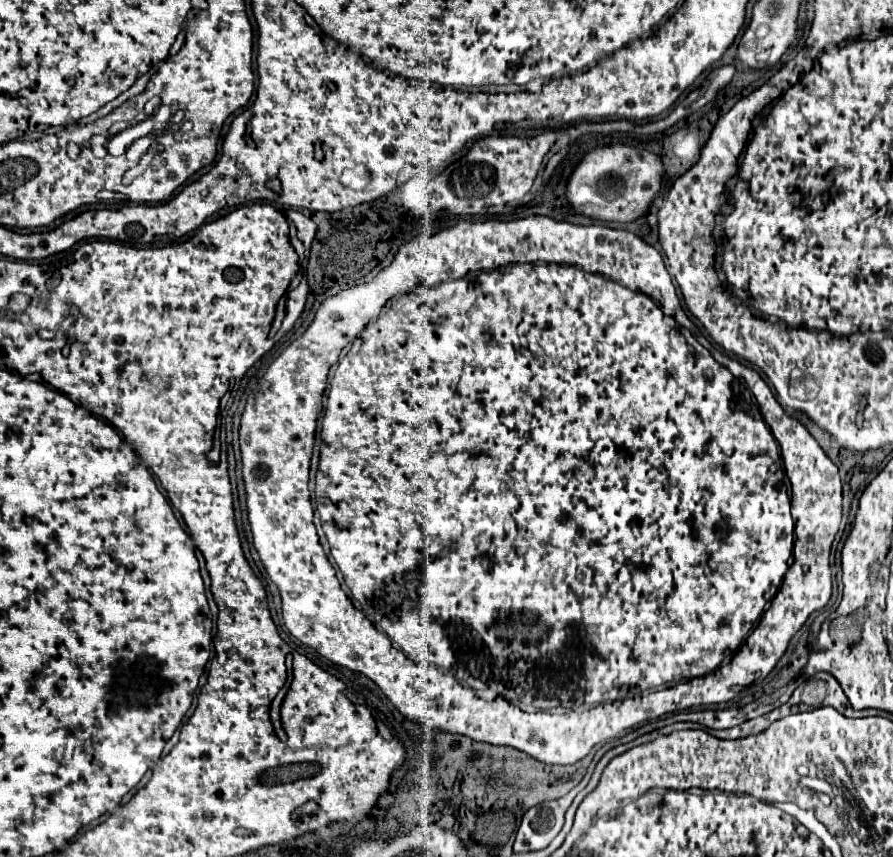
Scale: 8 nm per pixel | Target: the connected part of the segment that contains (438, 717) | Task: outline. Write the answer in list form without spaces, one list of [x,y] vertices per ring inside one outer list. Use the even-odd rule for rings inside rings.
[[[529,216],[529,218],[523,218],[523,220],[511,220],[511,222],[499,222],[499,220],[487,220],[487,222],[459,222],[459,224],[457,224],[457,226],[453,226],[453,227],[450,227],[450,228],[445,228],[445,229],[442,229],[442,230],[441,230],[441,231],[439,231],[439,232],[437,232],[437,233],[436,233],[436,234],[435,234],[435,236],[417,236],[417,238],[413,238],[413,240],[411,240],[411,242],[407,242],[407,244],[403,244],[403,246],[401,246],[401,248],[399,248],[399,252],[397,252],[397,254],[395,254],[395,258],[393,258],[393,262],[391,262],[391,264],[389,264],[389,266],[387,266],[387,268],[385,268],[385,270],[381,270],[381,272],[379,272],[379,274],[377,274],[377,276],[375,276],[375,278],[373,278],[373,280],[371,280],[371,282],[367,282],[367,284],[361,284],[361,286],[353,286],[353,288],[349,288],[349,290],[343,290],[343,292],[339,292],[339,294],[335,294],[335,296],[331,296],[331,298],[327,298],[327,300],[325,300],[325,302],[323,302],[323,304],[321,304],[321,306],[319,306],[319,310],[317,310],[317,314],[315,314],[315,318],[313,318],[313,322],[311,322],[311,326],[309,326],[309,328],[307,328],[307,330],[305,330],[305,334],[303,334],[303,336],[301,336],[301,338],[299,338],[299,340],[295,340],[295,342],[293,342],[293,344],[291,344],[291,346],[289,346],[289,348],[287,348],[287,350],[285,350],[285,352],[283,352],[283,354],[279,354],[279,358],[277,358],[277,360],[275,360],[275,362],[273,362],[273,364],[271,364],[271,366],[269,366],[269,370],[267,370],[267,372],[265,372],[265,376],[263,376],[263,378],[261,378],[261,380],[259,380],[259,386],[257,386],[257,392],[255,392],[255,394],[253,394],[253,396],[251,396],[251,400],[247,400],[247,406],[245,406],[245,412],[243,412],[243,416],[241,416],[241,428],[239,428],[239,442],[241,442],[241,462],[243,462],[243,480],[245,480],[245,490],[247,490],[247,510],[249,510],[249,524],[251,524],[251,532],[253,532],[253,544],[255,544],[255,548],[257,548],[257,552],[259,552],[259,558],[261,558],[261,562],[263,562],[263,566],[265,566],[265,570],[267,570],[267,576],[269,576],[269,578],[271,578],[271,580],[273,580],[273,582],[275,582],[275,584],[277,584],[277,588],[279,588],[279,594],[281,594],[281,600],[283,600],[283,620],[285,620],[285,626],[287,626],[287,630],[289,630],[289,632],[291,632],[291,634],[293,634],[293,636],[295,636],[295,638],[297,638],[297,640],[301,640],[301,642],[303,642],[303,644],[307,644],[307,646],[311,646],[311,648],[315,648],[315,650],[317,650],[317,652],[319,652],[319,654],[321,654],[321,656],[325,656],[325,658],[327,658],[327,660],[331,660],[331,662],[335,662],[335,664],[339,664],[339,666],[345,666],[345,668],[351,668],[351,670],[355,670],[355,672],[361,672],[361,674],[365,674],[365,676],[367,676],[367,678],[371,678],[371,680],[373,680],[373,682],[375,682],[375,684],[377,684],[377,686],[379,686],[379,688],[381,688],[381,690],[383,690],[383,694],[385,694],[385,696],[387,696],[387,698],[389,698],[389,700],[391,700],[391,702],[393,702],[393,704],[395,704],[395,708],[397,708],[397,710],[399,710],[399,712],[401,712],[401,714],[403,714],[403,716],[407,716],[407,718],[411,718],[411,720],[417,720],[417,722],[419,722],[419,724],[423,724],[423,726],[425,726],[425,728],[429,728],[429,730],[433,730],[433,728],[439,728],[439,730],[447,730],[447,732],[453,732],[453,734],[463,734],[463,736],[469,736],[469,738],[473,738],[473,740],[481,740],[481,742],[487,742],[487,744],[499,744],[499,746],[511,746],[511,748],[517,748],[517,750],[523,750],[523,752],[525,752],[525,754],[529,754],[529,756],[533,756],[533,758],[537,758],[537,760],[539,760],[539,762],[545,762],[545,764],[575,764],[575,762],[576,762],[576,764],[578,764],[578,762],[579,762],[579,765],[588,765],[588,764],[589,764],[589,763],[590,763],[590,760],[592,760],[592,759],[591,759],[591,758],[593,758],[593,756],[594,756],[594,754],[595,754],[595,753],[596,753],[596,751],[597,751],[597,750],[598,750],[598,748],[601,748],[601,747],[602,747],[602,746],[603,746],[603,745],[598,745],[598,744],[603,744],[603,742],[607,742],[607,740],[609,740],[609,738],[615,738],[615,736],[619,736],[619,734],[621,734],[621,732],[623,732],[623,730],[627,730],[627,728],[633,728],[633,726],[635,726],[635,724],[641,724],[641,722],[647,722],[647,720],[653,720],[653,718],[661,718],[661,716],[663,716],[663,714],[673,714],[673,712],[679,712],[679,711],[683,711],[683,710],[687,710],[687,709],[689,709],[689,708],[690,708],[690,709],[691,709],[691,708],[693,708],[693,707],[700,707],[700,706],[703,706],[703,705],[704,705],[704,706],[709,706],[709,705],[713,705],[713,704],[719,704],[719,702],[727,702],[727,700],[731,700],[731,698],[733,698],[733,696],[735,696],[735,692],[733,692],[733,688],[743,688],[743,686],[744,686],[744,687],[746,687],[746,686],[749,686],[749,685],[751,685],[751,684],[752,684],[752,683],[754,683],[754,682],[755,682],[755,681],[756,681],[756,680],[757,680],[757,679],[759,679],[759,678],[760,678],[760,679],[764,679],[764,678],[765,678],[765,677],[767,677],[767,676],[768,676],[768,674],[769,674],[769,672],[771,672],[771,670],[773,670],[773,668],[775,668],[775,664],[777,664],[777,662],[779,662],[779,658],[781,658],[781,656],[783,656],[783,652],[785,652],[785,650],[787,650],[787,646],[789,646],[789,640],[791,640],[791,638],[793,638],[793,634],[795,634],[795,632],[797,632],[797,630],[799,630],[799,628],[801,628],[801,626],[803,626],[803,622],[805,622],[805,620],[807,620],[807,618],[809,618],[809,614],[811,614],[811,612],[815,612],[815,610],[819,610],[819,608],[823,608],[823,606],[825,606],[825,604],[827,604],[827,602],[829,602],[829,598],[831,598],[831,570],[829,570],[829,552],[831,552],[831,544],[833,544],[833,538],[835,538],[835,534],[837,534],[837,530],[839,530],[839,522],[841,522],[841,480],[839,480],[839,474],[837,474],[837,466],[835,466],[835,464],[833,464],[833,462],[831,462],[831,460],[829,460],[829,458],[827,458],[827,454],[825,454],[825,452],[823,452],[823,450],[821,450],[821,446],[819,446],[819,444],[817,444],[817,440],[815,440],[815,438],[813,438],[813,436],[811,436],[811,434],[809,434],[809,432],[807,432],[807,428],[805,428],[805,426],[803,426],[803,424],[801,424],[801,422],[797,422],[797,420],[795,420],[795,418],[791,418],[791,416],[787,416],[787,414],[785,414],[785,410],[783,410],[783,408],[781,408],[781,404],[779,404],[779,402],[777,402],[777,400],[775,400],[775,396],[773,396],[773,392],[771,392],[771,390],[769,390],[769,386],[767,386],[767,384],[765,384],[765,382],[763,382],[763,378],[761,378],[761,376],[759,376],[759,374],[757,374],[757,372],[755,372],[755,370],[753,370],[753,368],[747,368],[747,366],[743,366],[743,364],[741,364],[741,362],[737,362],[737,360],[733,360],[733,358],[729,358],[729,356],[725,356],[725,354],[723,354],[723,352],[719,352],[719,350],[713,350],[713,352],[715,352],[715,360],[717,360],[717,362],[719,362],[719,364],[717,364],[717,362],[715,362],[715,360],[713,360],[713,356],[711,356],[711,354],[709,354],[709,350],[707,350],[707,348],[703,348],[703,346],[701,346],[701,344],[699,344],[699,342],[697,342],[697,340],[695,340],[695,338],[693,338],[693,334],[691,334],[691,332],[689,332],[689,330],[690,330],[690,331],[692,331],[692,330],[693,330],[693,328],[694,328],[694,327],[695,327],[695,326],[694,326],[694,324],[693,324],[693,323],[692,323],[692,322],[691,322],[691,320],[690,320],[690,319],[689,319],[689,318],[688,318],[688,316],[687,316],[687,315],[686,315],[686,314],[685,314],[685,312],[684,312],[684,311],[683,311],[683,309],[682,309],[682,307],[681,307],[681,304],[679,304],[679,302],[677,302],[677,292],[675,292],[675,286],[673,286],[673,282],[671,282],[671,276],[669,276],[669,272],[667,272],[667,268],[665,268],[665,264],[663,264],[663,258],[661,258],[661,254],[659,254],[659,252],[657,252],[657,250],[655,250],[655,248],[653,248],[653,246],[651,246],[651,244],[647,244],[647,242],[643,242],[643,240],[641,240],[641,238],[639,238],[639,236],[635,236],[635,234],[634,234],[634,233],[633,233],[633,232],[629,232],[629,231],[627,231],[627,230],[617,230],[617,228],[607,228],[607,226],[599,226],[599,224],[595,224],[595,226],[577,226],[577,224],[569,224],[569,222],[557,222],[557,220],[553,220],[553,218],[547,218],[547,216]],[[519,262],[529,262],[529,264],[533,264],[533,262],[545,262],[545,264],[553,264],[553,262],[555,262],[555,264],[569,264],[569,266],[543,266],[543,264],[541,264],[541,266],[509,266],[509,264],[519,264]],[[335,362],[336,362],[336,363],[338,363],[338,366],[337,366],[337,369],[336,369],[336,371],[335,371],[335,374],[334,374],[334,376],[333,376],[333,378],[332,378],[332,379],[331,379],[331,382],[330,382],[330,383],[329,383],[329,384],[328,384],[328,382],[327,382],[327,376],[329,376],[329,368],[331,368],[331,366],[333,366],[333,364],[335,364]],[[735,376],[739,376],[739,378],[741,378],[741,380],[743,380],[743,382],[745,382],[745,384],[747,384],[747,388],[749,388],[749,390],[751,390],[751,392],[753,392],[753,394],[755,394],[755,398],[757,398],[757,402],[759,402],[759,406],[757,406],[757,404],[755,404],[755,402],[753,402],[753,398],[751,398],[751,392],[749,392],[749,390],[747,390],[747,388],[745,388],[745,394],[743,394],[743,382],[739,382],[739,378],[735,378]],[[321,410],[323,410],[323,424],[321,424],[321,462],[319,462],[319,472],[317,472],[317,486],[315,486],[315,492],[317,492],[317,510],[319,510],[319,516],[321,516],[321,522],[323,522],[323,532],[325,532],[325,534],[327,534],[327,540],[329,540],[329,546],[331,546],[331,554],[333,554],[333,558],[335,558],[335,562],[337,562],[337,566],[339,566],[339,570],[341,570],[341,574],[343,574],[343,580],[345,580],[345,584],[347,584],[347,588],[349,588],[349,592],[351,592],[351,594],[353,594],[353,598],[355,598],[355,600],[357,600],[357,602],[359,602],[359,604],[361,604],[361,608],[363,608],[363,612],[365,612],[365,614],[367,614],[367,616],[369,616],[369,618],[371,618],[371,620],[373,620],[373,622],[375,622],[375,624],[377,624],[377,626],[381,626],[381,630],[383,630],[383,632],[385,632],[385,634],[387,634],[387,636],[389,636],[389,638],[391,638],[391,640],[393,640],[393,642],[395,642],[395,644],[397,644],[397,646],[399,646],[399,648],[401,648],[401,650],[403,650],[403,652],[405,652],[405,654],[407,654],[407,656],[409,656],[409,658],[407,658],[407,656],[405,656],[405,654],[403,654],[403,652],[401,652],[401,650],[399,650],[399,648],[393,648],[393,642],[391,642],[391,640],[389,640],[389,638],[387,638],[387,636],[385,636],[385,634],[383,634],[383,632],[381,632],[381,630],[377,630],[377,628],[375,628],[375,624],[373,624],[373,622],[371,622],[371,620],[369,620],[369,618],[367,618],[367,616],[365,616],[365,614],[363,614],[363,612],[361,612],[361,610],[357,610],[357,608],[355,608],[355,606],[353,606],[353,602],[351,602],[351,600],[349,600],[349,596],[347,596],[347,594],[345,594],[345,592],[343,592],[343,588],[341,588],[341,582],[339,582],[339,580],[337,580],[337,574],[335,574],[335,568],[333,568],[333,566],[331,566],[331,564],[329,564],[329,558],[327,558],[327,554],[325,554],[325,552],[323,552],[323,548],[321,548],[321,544],[319,544],[319,536],[317,536],[317,528],[315,528],[315,524],[313,524],[313,506],[311,506],[311,494],[309,494],[309,468],[311,468],[311,456],[313,456],[313,446],[315,446],[315,430],[317,430],[317,418],[319,418],[319,412],[321,412]],[[397,464],[401,464],[401,466],[403,466],[403,476],[399,476],[399,470],[395,470],[395,468],[399,468],[399,466],[397,466]],[[783,466],[785,466],[785,472],[787,472],[787,478],[789,478],[789,482],[791,482],[791,490],[793,490],[793,496],[791,496],[791,502],[789,502],[789,496],[787,496],[787,488],[785,488],[785,472],[783,472]],[[792,549],[793,549],[793,558],[795,558],[795,560],[793,560],[793,564],[791,564],[791,566],[789,566],[789,570],[787,570],[787,560],[789,560],[789,556],[791,556],[791,553],[792,553]],[[769,600],[771,600],[771,606],[769,606],[769,610],[767,610],[767,612],[765,612],[765,614],[763,614],[763,616],[761,616],[761,612],[763,612],[763,608],[765,608],[765,604],[767,604],[767,602],[769,602]],[[731,656],[733,656],[733,660],[731,660],[731,662],[729,662],[729,664],[725,664],[725,666],[721,666],[721,668],[719,668],[719,670],[717,670],[717,674],[713,674],[713,676],[705,676],[705,674],[709,674],[709,672],[711,672],[711,670],[715,670],[715,668],[717,668],[717,666],[719,666],[719,664],[721,664],[721,662],[725,662],[725,660],[729,660],[729,658],[731,658]],[[675,682],[679,682],[679,684],[677,684],[677,686],[673,686],[673,688],[665,688],[665,690],[659,690],[659,692],[653,692],[653,694],[647,694],[647,695],[642,695],[642,696],[641,696],[641,698],[629,698],[629,696],[637,696],[637,694],[641,694],[641,692],[643,692],[643,690],[649,690],[649,688],[657,688],[657,686],[665,686],[665,684],[675,684]],[[559,696],[571,696],[571,698],[570,698],[570,699],[569,699],[569,700],[567,700],[567,701],[564,701],[564,702],[563,702],[563,701],[561,701],[561,698],[559,698]]]

